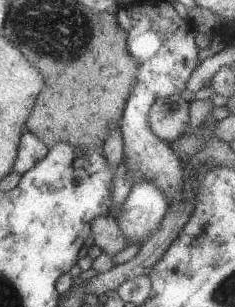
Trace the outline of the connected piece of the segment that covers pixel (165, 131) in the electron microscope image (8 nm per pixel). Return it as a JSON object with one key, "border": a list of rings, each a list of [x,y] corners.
{"border":[[[180,95],[156,100],[150,108],[148,122],[158,138],[170,143],[185,134],[190,124],[190,106]]]}

